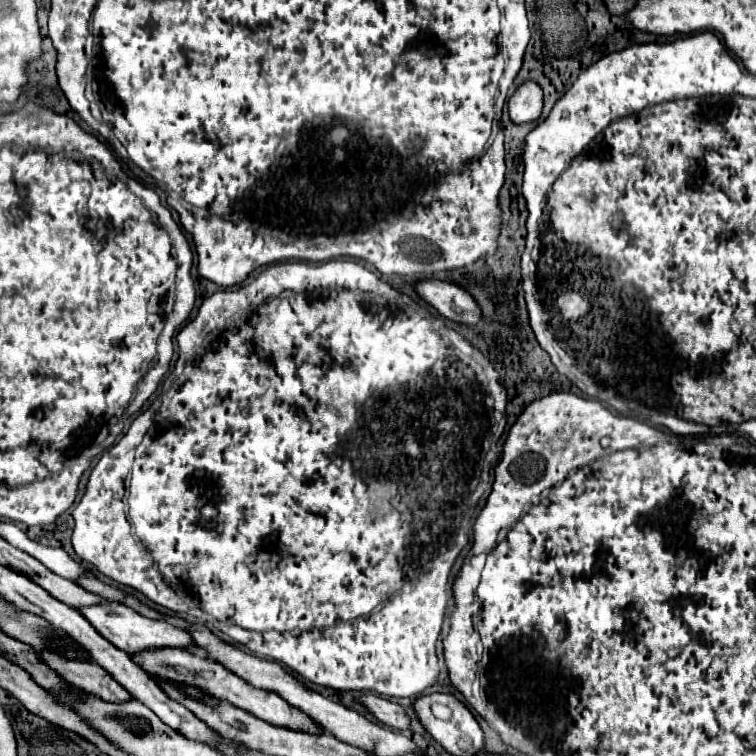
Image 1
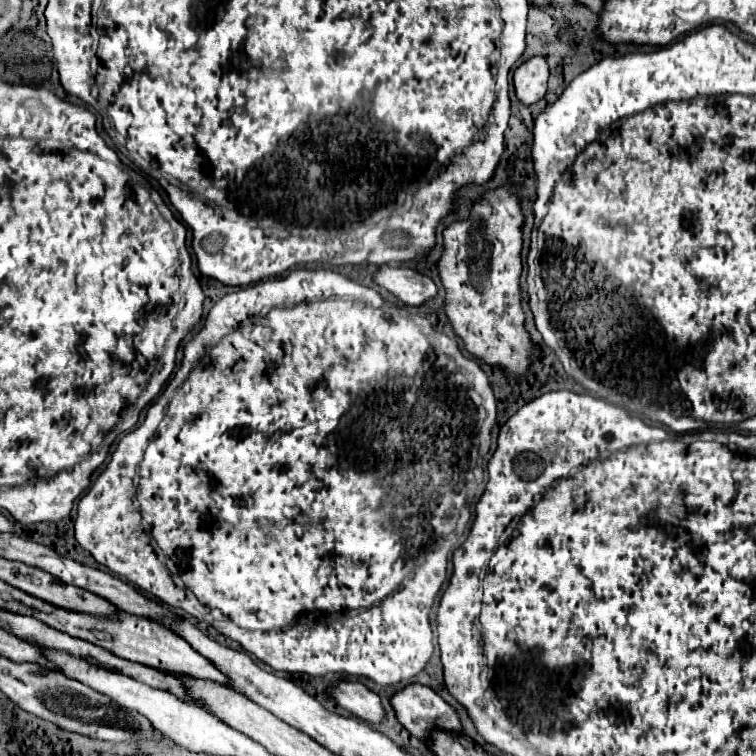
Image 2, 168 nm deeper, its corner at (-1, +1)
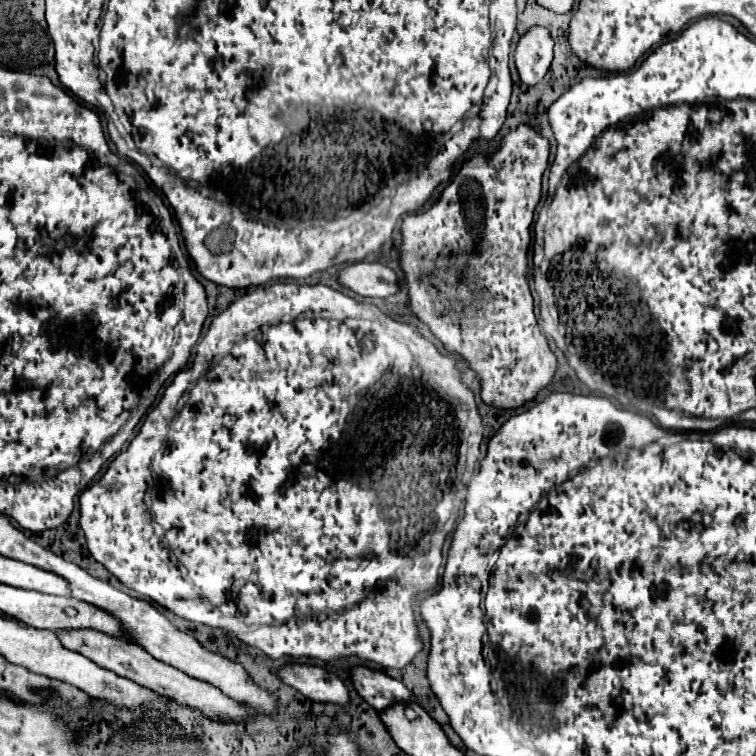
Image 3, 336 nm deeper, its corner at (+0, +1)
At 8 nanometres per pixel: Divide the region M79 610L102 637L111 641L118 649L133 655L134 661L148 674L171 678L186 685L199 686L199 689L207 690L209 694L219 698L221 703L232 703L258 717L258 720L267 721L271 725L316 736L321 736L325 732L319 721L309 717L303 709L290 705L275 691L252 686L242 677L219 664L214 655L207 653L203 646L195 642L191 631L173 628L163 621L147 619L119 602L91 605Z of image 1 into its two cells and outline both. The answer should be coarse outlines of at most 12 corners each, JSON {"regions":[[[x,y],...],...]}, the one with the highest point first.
{"regions":[[[119,602],[79,608],[98,633],[136,656],[172,648],[217,661],[191,631]],[[172,648],[133,658],[258,720],[310,735],[319,721],[218,661]]]}

